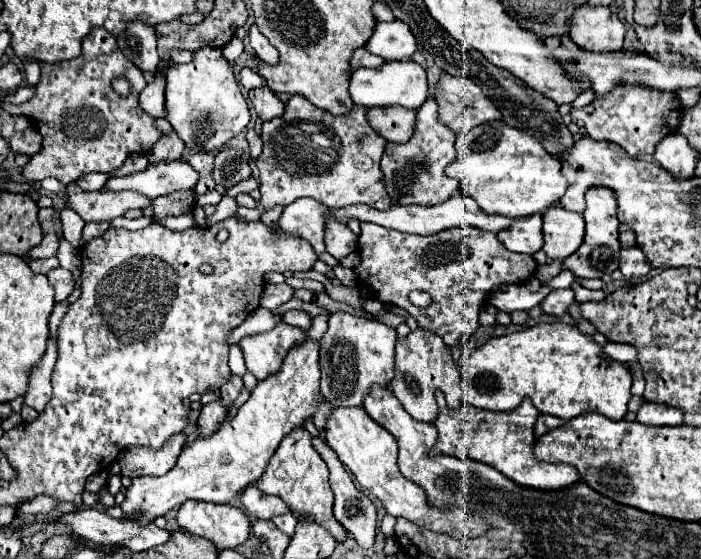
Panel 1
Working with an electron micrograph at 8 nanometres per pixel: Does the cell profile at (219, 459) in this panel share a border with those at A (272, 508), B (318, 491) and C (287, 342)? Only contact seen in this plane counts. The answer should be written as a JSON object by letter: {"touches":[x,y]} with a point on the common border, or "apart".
{"A":{"touches":[247,487]},"B":{"touches":[276,451]},"C":{"touches":[287,352]}}

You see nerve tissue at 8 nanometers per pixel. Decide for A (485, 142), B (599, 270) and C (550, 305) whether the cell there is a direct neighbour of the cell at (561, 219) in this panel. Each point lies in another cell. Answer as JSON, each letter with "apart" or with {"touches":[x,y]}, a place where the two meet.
{"A":{"touches":[548,208]},"B":{"touches":[582,239]},"C":"apart"}

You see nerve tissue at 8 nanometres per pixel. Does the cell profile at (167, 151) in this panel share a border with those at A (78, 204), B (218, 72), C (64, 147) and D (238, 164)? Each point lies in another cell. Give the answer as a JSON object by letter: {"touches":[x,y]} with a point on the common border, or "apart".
{"A":"apart","B":{"touches":[180,139]},"C":{"touches":[153,144]},"D":"apart"}

